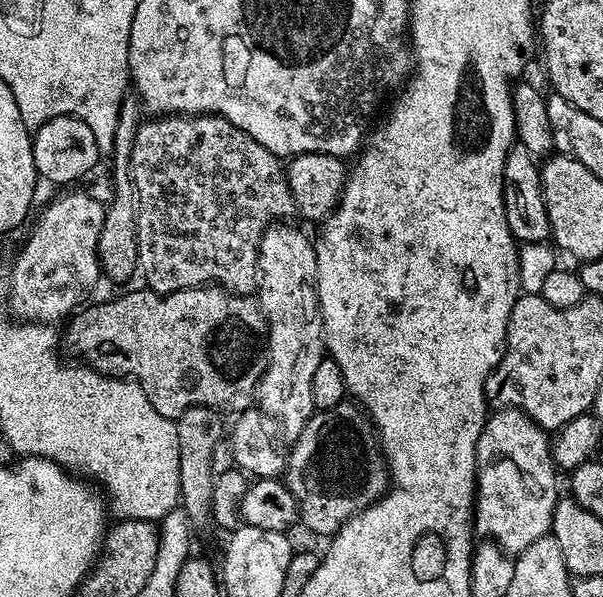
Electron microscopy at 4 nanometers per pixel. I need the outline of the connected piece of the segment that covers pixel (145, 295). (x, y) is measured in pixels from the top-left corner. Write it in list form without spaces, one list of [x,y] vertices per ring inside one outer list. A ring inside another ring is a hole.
[[[213,284],[193,286],[191,290],[177,290],[171,294],[141,289],[130,290],[111,302],[98,302],[87,310],[79,309],[65,323],[65,349],[67,346],[75,354],[73,357],[91,370],[137,382],[144,388],[152,408],[165,418],[176,420],[193,406],[209,406],[219,412],[251,409],[258,396],[258,385],[266,371],[268,357],[268,327],[257,301]]]

